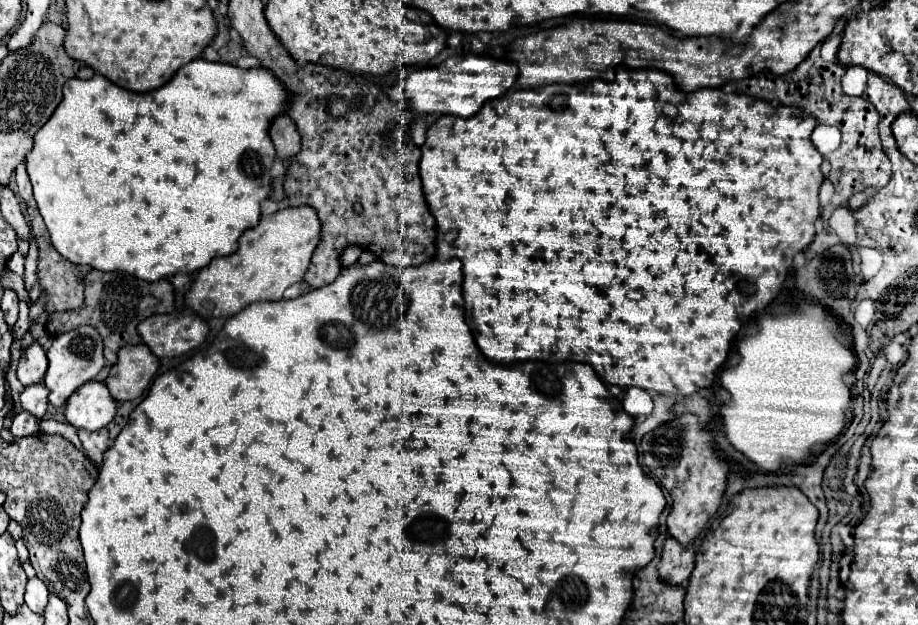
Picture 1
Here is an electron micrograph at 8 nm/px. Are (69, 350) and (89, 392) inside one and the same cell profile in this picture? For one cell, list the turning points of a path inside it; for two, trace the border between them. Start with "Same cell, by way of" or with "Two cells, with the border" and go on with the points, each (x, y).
Two cells, with the border (64, 408), (66, 406), (66, 403), (68, 402), (68, 399), (82, 385), (84, 385), (84, 383), (88, 383), (88, 381), (95, 380)

